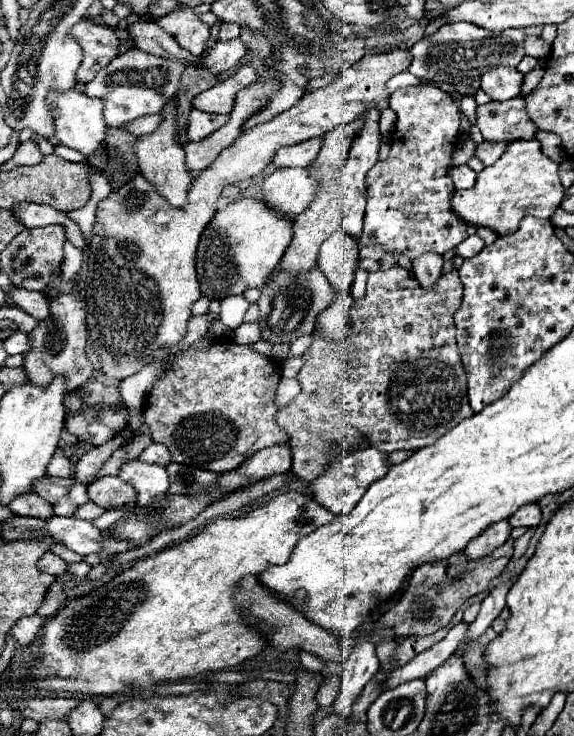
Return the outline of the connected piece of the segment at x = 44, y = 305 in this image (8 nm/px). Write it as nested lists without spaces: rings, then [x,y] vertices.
[[[12,287],[12,289],[10,289],[10,297],[12,297],[12,301],[16,303],[18,309],[30,313],[30,315],[36,317],[38,321],[42,321],[42,319],[46,319],[46,315],[50,315],[50,313],[48,313],[48,299],[46,299],[44,293]]]

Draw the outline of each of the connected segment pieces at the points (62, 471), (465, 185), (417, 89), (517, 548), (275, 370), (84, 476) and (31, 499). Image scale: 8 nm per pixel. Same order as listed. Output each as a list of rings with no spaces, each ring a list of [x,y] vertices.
[[[58,447],[50,465],[48,465],[48,475],[54,477],[70,477],[72,475],[72,461],[64,455],[64,449]]]
[[[458,165],[458,167],[452,167],[448,171],[450,179],[454,181],[456,189],[470,189],[474,187],[474,179],[476,179],[476,171],[472,171],[468,165]]]
[[[414,85],[398,89],[390,95],[388,105],[396,111],[396,131],[392,135],[392,149],[386,161],[378,161],[366,175],[366,191],[368,191],[368,205],[364,213],[364,227],[362,235],[358,237],[358,267],[364,271],[386,271],[396,265],[400,253],[408,253],[410,259],[426,251],[446,253],[464,241],[466,223],[462,223],[450,211],[450,195],[454,193],[452,181],[446,177],[446,171],[452,167],[450,157],[456,145],[456,135],[460,127],[460,109],[444,89],[436,85]]]
[[[528,527],[528,531],[518,539],[518,541],[514,541],[514,555],[512,555],[512,559],[518,559],[518,557],[522,557],[524,553],[526,553],[526,547],[528,547],[528,541],[532,539],[532,535],[534,535],[534,531],[536,531],[536,527]]]
[[[216,341],[212,349],[182,351],[164,379],[158,379],[152,393],[148,395],[144,407],[144,423],[150,429],[150,437],[168,447],[172,461],[224,473],[238,467],[248,455],[264,449],[284,445],[288,435],[276,427],[276,405],[274,395],[280,381],[280,365],[260,353],[250,345],[236,345],[232,341]]]
[[[130,429],[130,431],[126,433],[126,437],[118,437],[118,435],[116,435],[116,437],[110,439],[108,443],[100,445],[100,447],[92,447],[88,453],[84,453],[84,455],[80,457],[80,461],[76,463],[76,467],[74,467],[74,479],[78,479],[78,483],[82,483],[82,485],[90,485],[90,483],[96,479],[96,475],[98,475],[100,467],[104,465],[104,461],[106,461],[122,443],[126,443],[132,433],[134,433],[134,431]]]
[[[20,493],[16,495],[10,503],[8,509],[16,515],[24,515],[24,517],[52,517],[54,513],[50,511],[50,505],[46,501],[42,501],[36,493]]]

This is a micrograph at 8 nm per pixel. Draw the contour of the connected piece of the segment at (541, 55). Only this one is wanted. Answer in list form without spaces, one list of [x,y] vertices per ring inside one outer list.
[[[527,36],[524,42],[527,55],[543,60],[551,53],[551,45],[547,45],[539,36]]]

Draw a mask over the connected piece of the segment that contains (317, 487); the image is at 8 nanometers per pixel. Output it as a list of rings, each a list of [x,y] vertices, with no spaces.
[[[368,447],[364,451],[356,451],[356,453],[348,453],[348,455],[340,457],[332,467],[328,467],[318,479],[312,481],[310,489],[312,489],[314,499],[318,499],[320,505],[328,507],[336,515],[346,515],[356,507],[356,503],[362,499],[366,489],[374,481],[382,479],[390,467],[392,467],[392,463],[388,461],[388,453],[382,453],[382,451],[376,451],[374,447]]]

